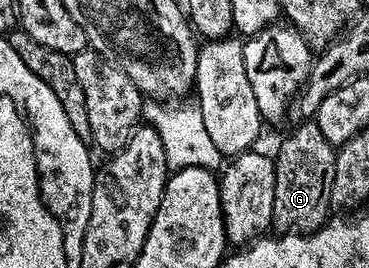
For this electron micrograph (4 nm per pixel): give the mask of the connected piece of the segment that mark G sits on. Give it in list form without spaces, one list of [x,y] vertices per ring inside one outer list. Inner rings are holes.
[[[305,120],[286,136],[273,158],[275,208],[273,226],[281,232],[312,232],[324,226],[331,214],[331,184],[335,184],[337,150],[323,136],[316,121]]]

